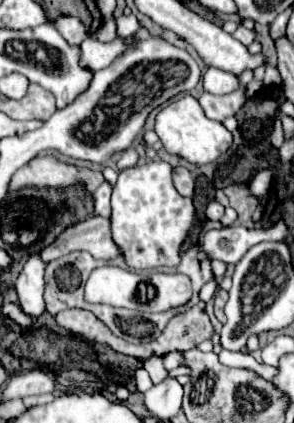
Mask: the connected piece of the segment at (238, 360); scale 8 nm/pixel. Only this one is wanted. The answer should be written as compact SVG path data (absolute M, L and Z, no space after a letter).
M221 350L219 352L219 362L223 362L225 366L233 366L233 368L249 368L249 370L255 370L259 376L263 376L263 378L271 378L269 374L271 372L259 372L257 368L259 368L259 364L255 362L255 358L251 356L251 354L247 354L247 352L229 352L229 350Z

